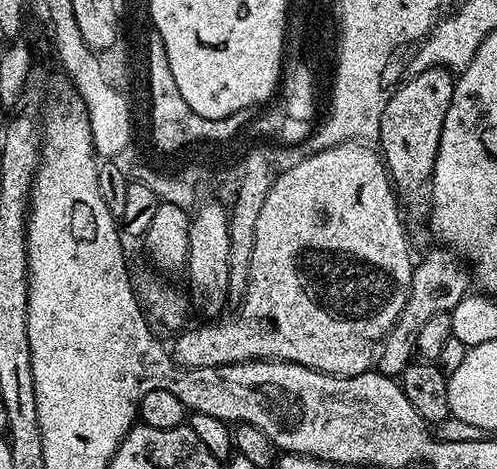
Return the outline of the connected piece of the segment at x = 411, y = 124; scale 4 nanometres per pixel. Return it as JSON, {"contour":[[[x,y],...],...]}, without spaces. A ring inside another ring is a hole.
{"contour":[[[443,67],[427,69],[398,86],[390,103],[386,103],[386,111],[382,111],[378,149],[388,166],[388,175],[397,194],[420,193],[429,188],[455,86],[449,70]]]}

